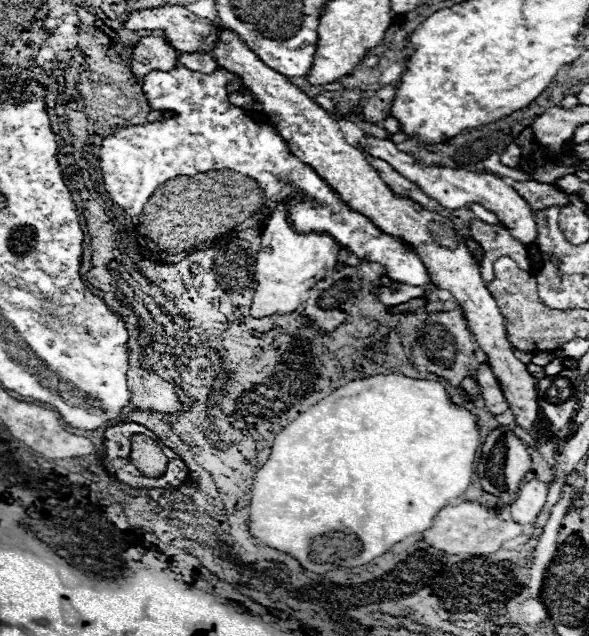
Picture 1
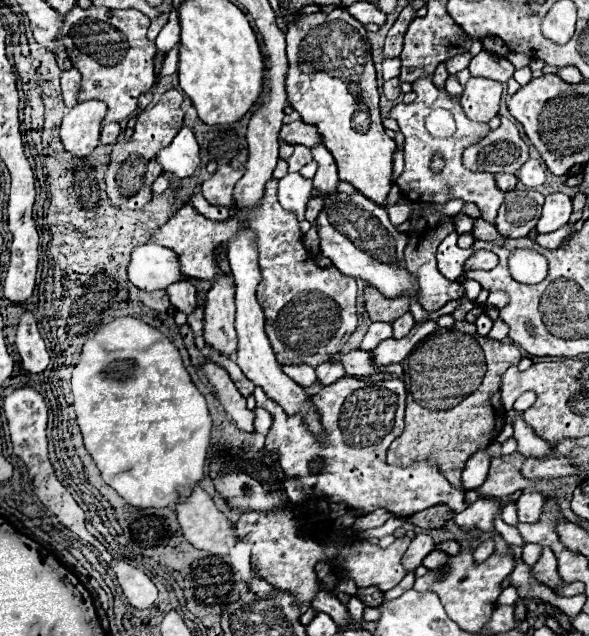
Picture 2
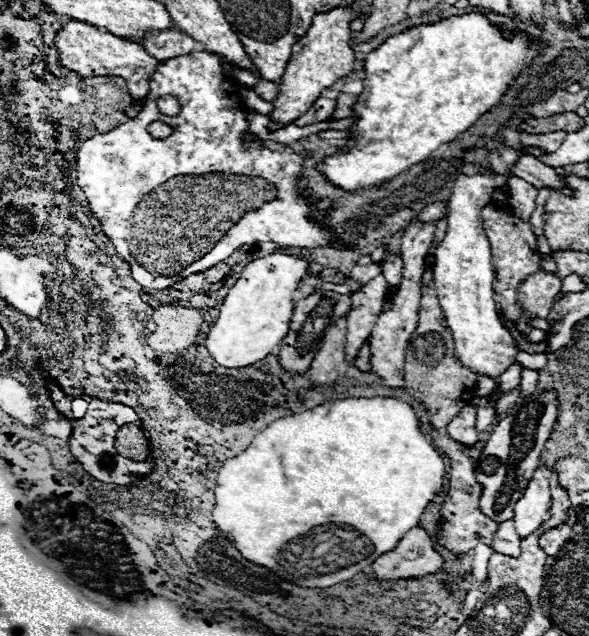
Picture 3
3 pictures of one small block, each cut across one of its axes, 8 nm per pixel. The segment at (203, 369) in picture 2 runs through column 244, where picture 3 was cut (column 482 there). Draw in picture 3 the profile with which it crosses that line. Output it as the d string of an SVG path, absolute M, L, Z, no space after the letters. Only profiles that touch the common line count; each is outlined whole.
M474 398L472 404L478 406L478 414L476 414L476 430L484 432L488 430L488 426L494 420L494 402L488 402L486 398Z

